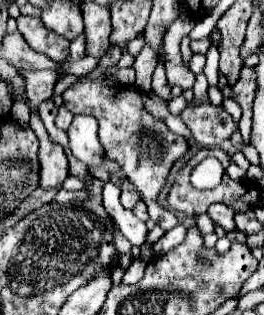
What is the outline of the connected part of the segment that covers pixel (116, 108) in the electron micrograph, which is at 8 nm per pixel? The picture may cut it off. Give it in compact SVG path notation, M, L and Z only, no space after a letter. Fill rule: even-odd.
M77 80L63 92L63 102L73 114L89 114L97 118L99 140L107 156L121 164L125 176L137 188L140 200L149 208L151 219L167 232L177 224L177 220L171 212L159 206L158 195L166 184L169 168L187 152L189 144L183 136L169 132L165 122L147 114L137 92L133 92L133 96L123 96L127 90L135 88L123 90L119 86L103 86L103 80Z

